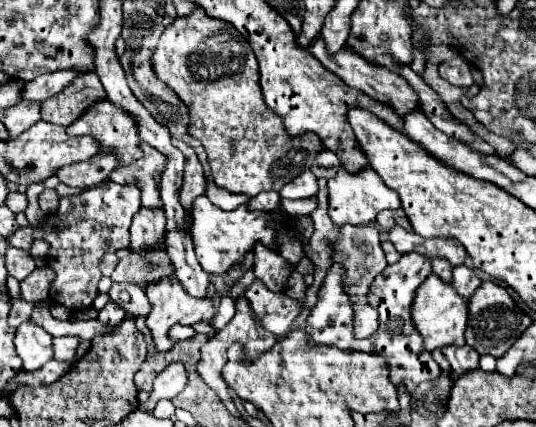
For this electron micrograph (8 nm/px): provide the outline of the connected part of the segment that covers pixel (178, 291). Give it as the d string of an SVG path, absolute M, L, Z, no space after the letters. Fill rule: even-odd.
M165 275L161 277L157 283L149 285L145 289L149 303L153 305L151 313L147 315L147 327L151 329L151 335L155 339L155 349L157 351L169 351L173 347L173 343L167 339L167 331L171 329L171 325L175 323L183 323L183 325L193 325L199 321L209 321L215 315L215 291L207 291L207 297L203 297L203 301L199 301L197 297L191 297L183 285L179 285L179 279L175 279L175 275Z

